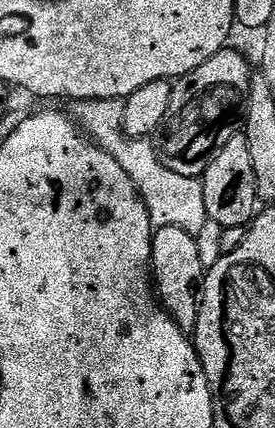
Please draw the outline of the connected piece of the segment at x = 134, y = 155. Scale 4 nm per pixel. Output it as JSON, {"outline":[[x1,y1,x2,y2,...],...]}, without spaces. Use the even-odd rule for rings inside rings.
{"outline":[[81,98,73,101,71,106,71,117,83,127,88,137,107,154,114,156,118,164,122,164,126,176,130,176,144,203,148,205,153,227,182,228,182,232,203,235,204,226,209,225,203,181,166,168,149,139,132,138,124,131,124,99]]}

